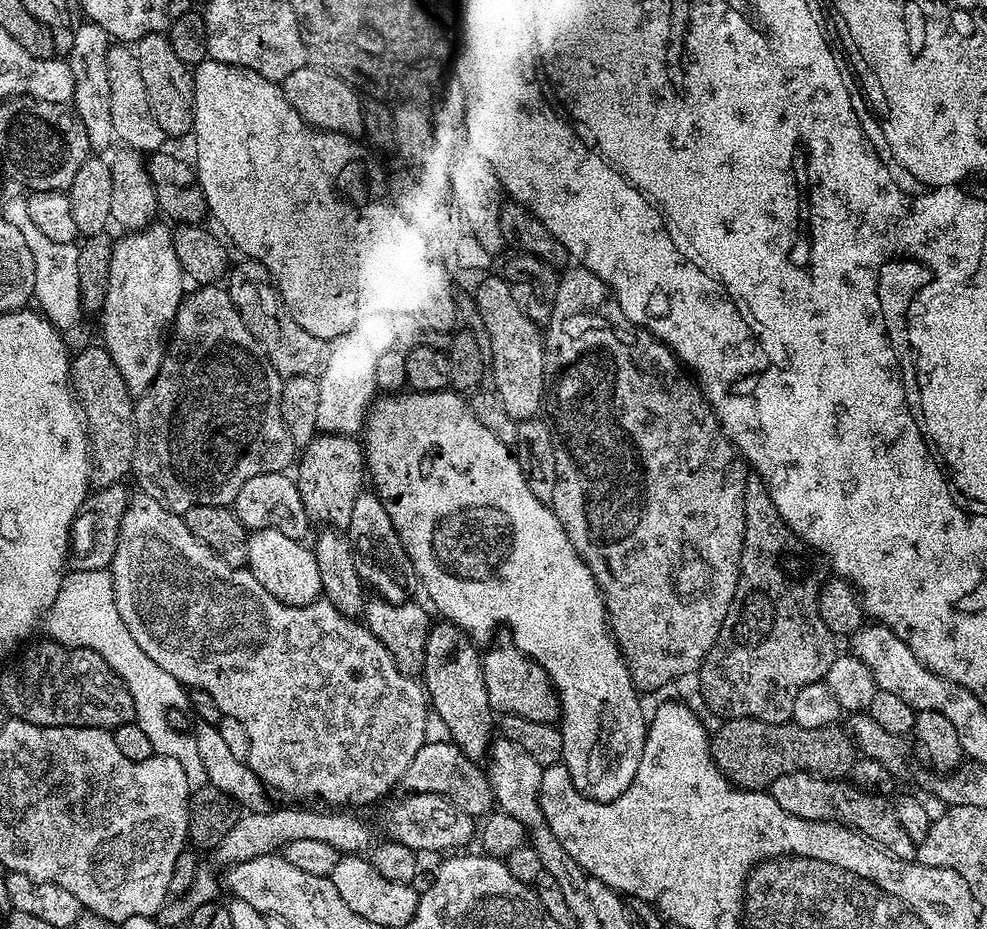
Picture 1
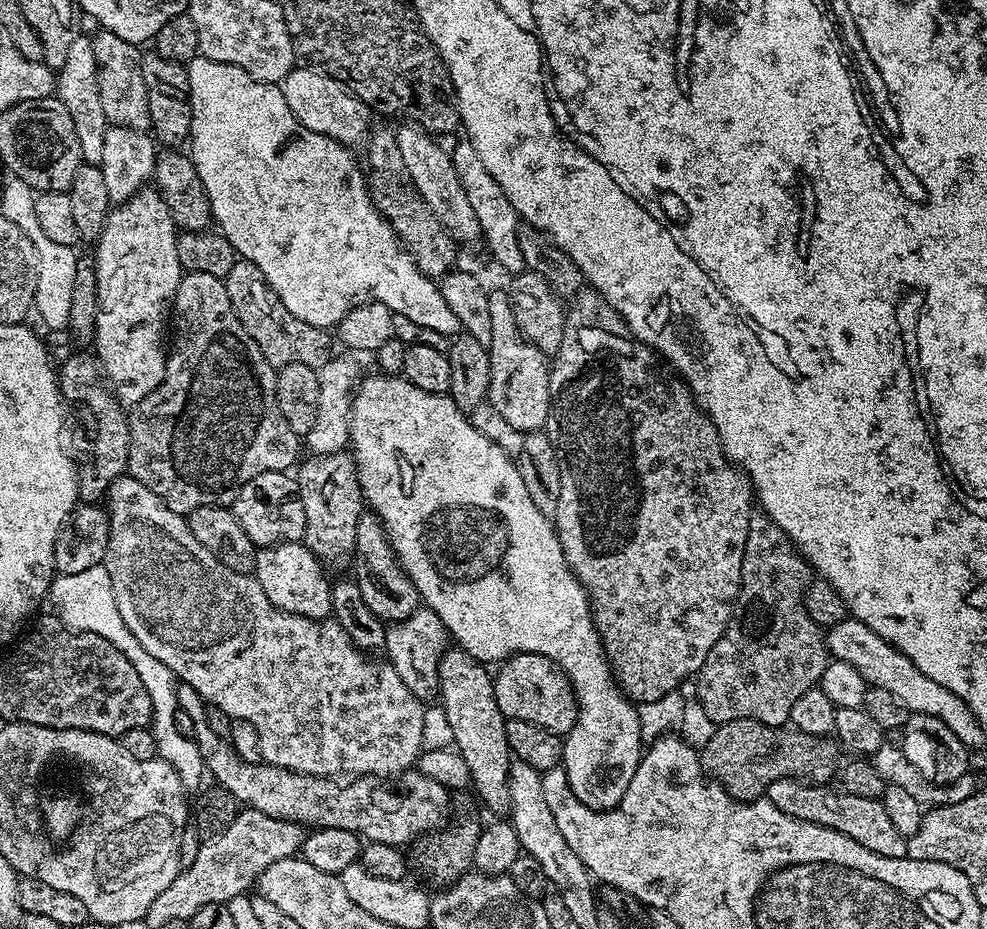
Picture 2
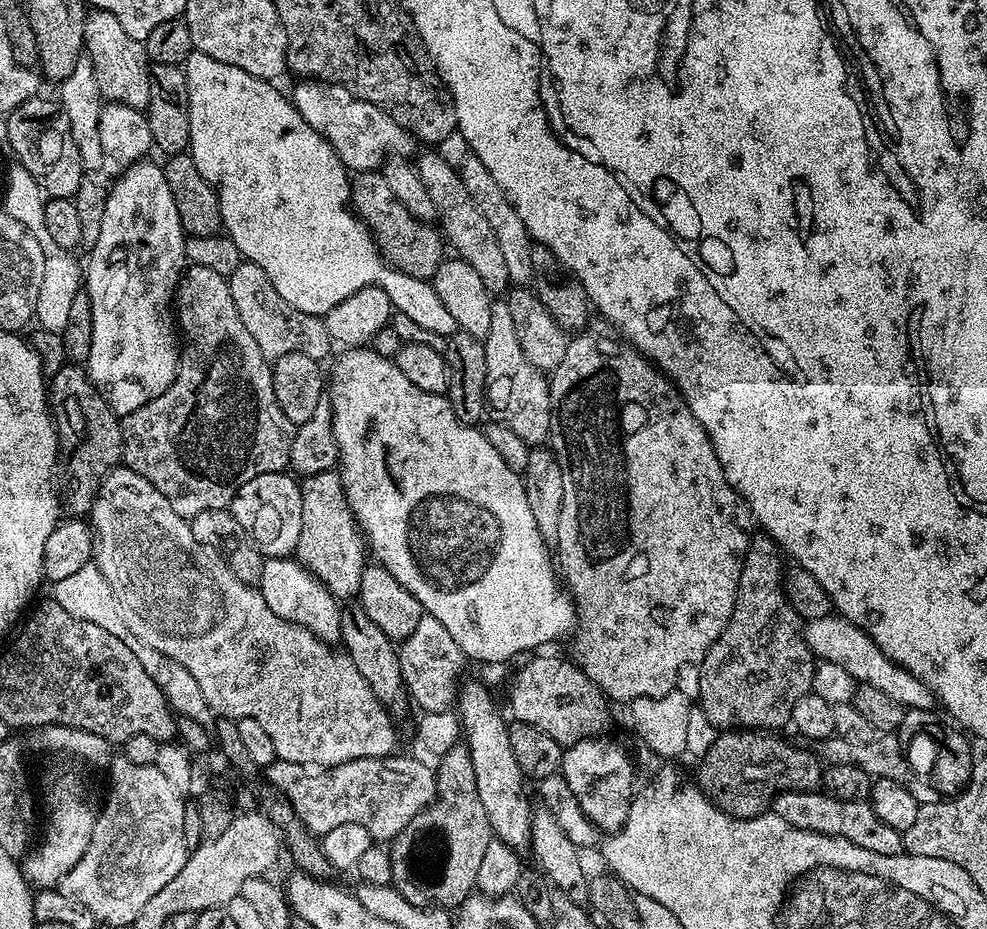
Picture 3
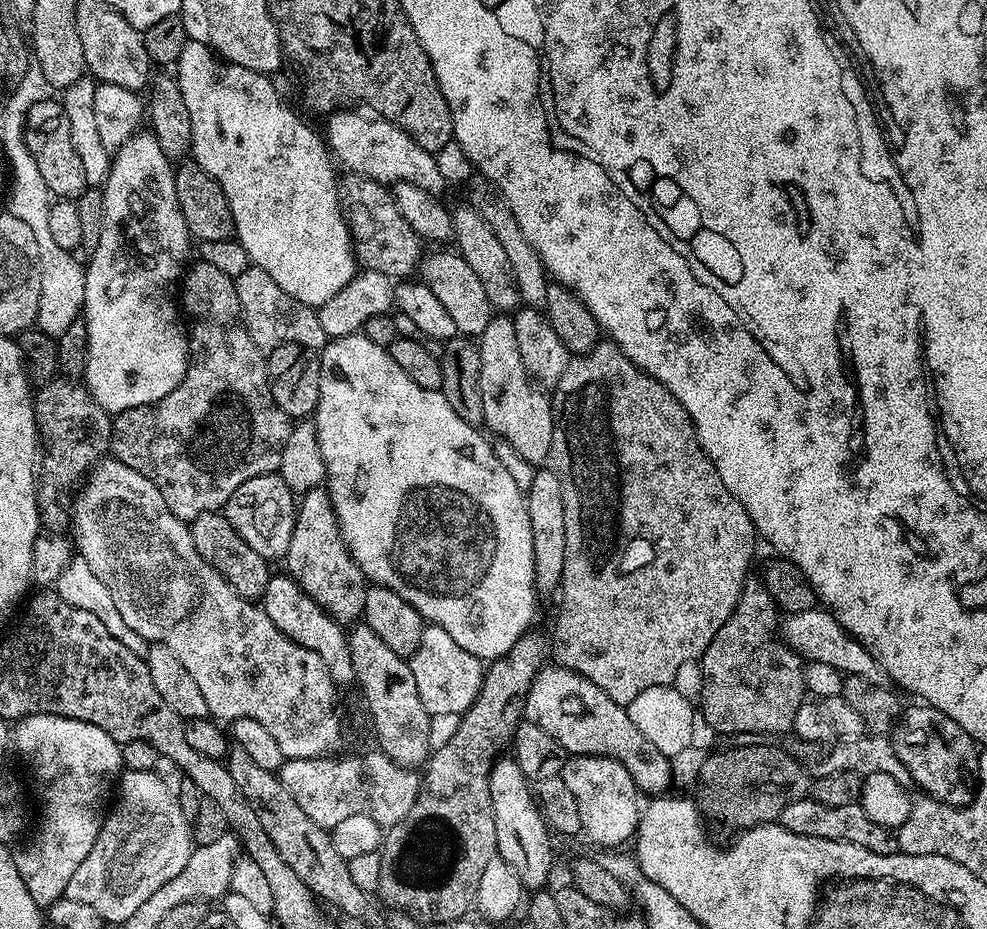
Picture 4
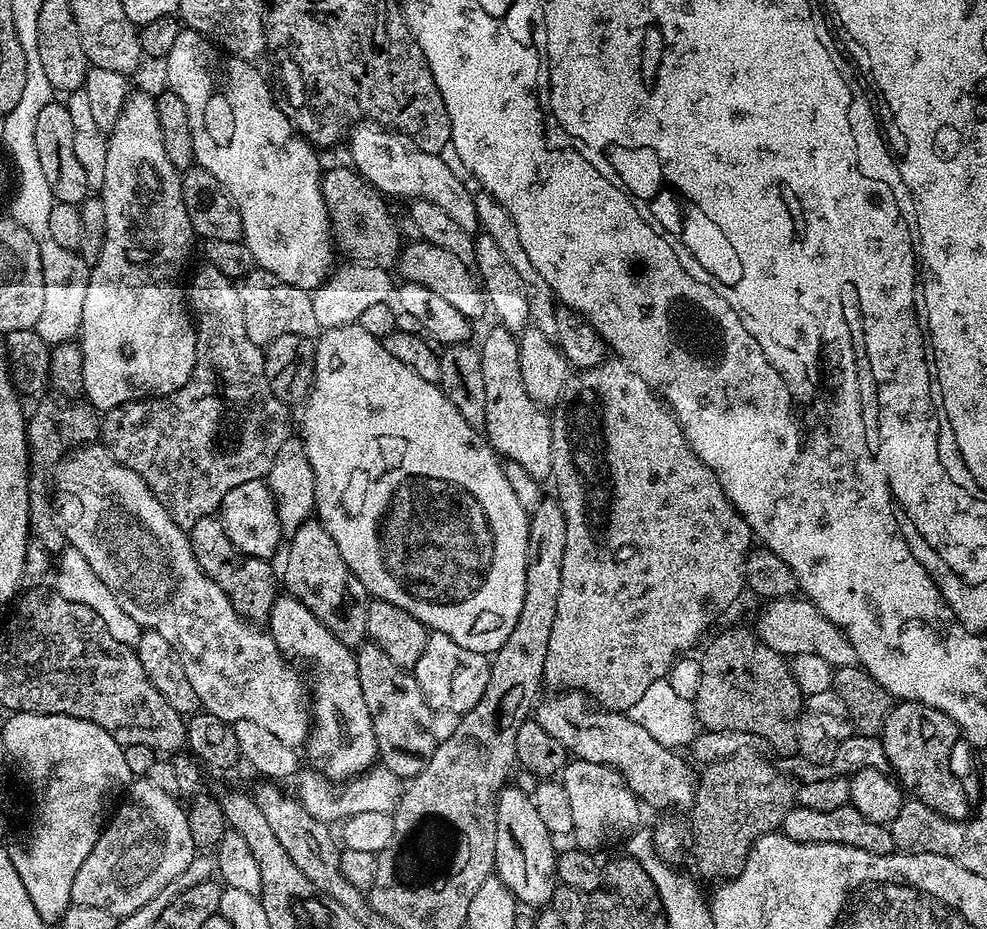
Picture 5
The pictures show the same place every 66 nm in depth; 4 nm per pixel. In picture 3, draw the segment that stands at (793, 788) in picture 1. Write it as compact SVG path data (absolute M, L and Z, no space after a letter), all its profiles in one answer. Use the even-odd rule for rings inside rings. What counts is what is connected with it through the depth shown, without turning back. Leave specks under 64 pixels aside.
M823 790L814 792L779 792L772 799L770 810L782 818L782 822L790 822L790 826L798 826L798 830L810 830L814 834L837 836L846 842L854 842L854 846L862 846L862 850L870 850L883 856L899 856L904 852L904 838L894 826L886 826L878 814L874 814L868 800L843 800L829 796Z

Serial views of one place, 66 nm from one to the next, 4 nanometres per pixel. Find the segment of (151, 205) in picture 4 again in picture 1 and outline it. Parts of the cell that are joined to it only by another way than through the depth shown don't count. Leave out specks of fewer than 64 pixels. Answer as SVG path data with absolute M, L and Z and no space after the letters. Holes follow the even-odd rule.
M153 222L143 230L124 234L112 245L110 254L110 270L108 271L108 289L102 315L104 315L104 340L102 347L114 358L114 366L122 376L128 389L134 394L144 392L154 382L158 370L164 361L166 351L166 329L176 319L176 311L186 295L186 277L178 262L178 254L174 254L172 228L167 223Z

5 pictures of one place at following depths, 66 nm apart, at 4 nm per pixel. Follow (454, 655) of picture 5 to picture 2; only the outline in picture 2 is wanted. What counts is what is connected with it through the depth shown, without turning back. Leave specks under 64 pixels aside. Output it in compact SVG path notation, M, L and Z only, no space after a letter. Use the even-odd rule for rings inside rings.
M422 606L410 614L410 618L397 620L387 625L384 634L383 651L388 652L387 663L406 682L406 690L414 694L421 702L437 695L440 690L440 683L436 677L436 667L440 665L440 659L444 657L446 649L449 647L450 637L448 631L444 629L442 618L434 614L434 610L427 606Z

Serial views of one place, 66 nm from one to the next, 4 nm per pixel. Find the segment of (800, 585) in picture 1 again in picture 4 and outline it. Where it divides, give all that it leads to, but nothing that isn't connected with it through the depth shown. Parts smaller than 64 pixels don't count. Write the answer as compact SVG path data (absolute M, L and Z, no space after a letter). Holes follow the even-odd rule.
M763 579L745 580L736 608L726 618L722 630L714 634L710 646L706 646L699 663L702 672L702 686L698 697L698 712L716 732L792 732L794 714L798 714L806 700L804 682L805 661L793 648L788 647L778 635L777 628L782 620L781 609L776 607L775 598L769 594Z

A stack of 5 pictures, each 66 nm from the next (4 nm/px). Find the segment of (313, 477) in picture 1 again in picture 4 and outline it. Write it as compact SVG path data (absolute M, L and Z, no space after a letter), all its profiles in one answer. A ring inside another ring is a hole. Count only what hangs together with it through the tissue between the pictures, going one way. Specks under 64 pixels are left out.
M327 487L312 488L299 497L294 534L286 557L287 575L324 607L342 626L351 626L364 615L370 584L364 571L356 565L340 533Z

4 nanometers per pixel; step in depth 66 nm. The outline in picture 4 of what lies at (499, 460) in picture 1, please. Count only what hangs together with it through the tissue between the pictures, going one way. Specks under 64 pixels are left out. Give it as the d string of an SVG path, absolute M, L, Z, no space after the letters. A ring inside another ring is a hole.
M359 331L349 336L329 339L319 349L320 357L320 393L318 406L314 413L314 423L318 434L318 446L322 450L322 458L326 466L326 487L334 514L338 518L338 526L342 538L346 542L348 552L354 562L364 571L365 577L373 585L394 590L401 598L406 598L414 610L428 624L437 624L462 646L462 650L470 650L481 662L491 662L505 656L522 638L525 632L533 627L532 619L536 616L536 575L534 574L534 538L530 530L530 514L525 493L510 478L506 466L498 462L492 444L484 441L485 433L479 427L462 422L458 414L454 414L454 406L446 402L443 391L426 390L426 386L418 386L414 378L406 375L406 370L394 362L388 349L378 346L378 342L370 342ZM572 756L564 763L562 773L574 802L578 802L580 832L604 848L616 848L633 839L640 825L641 801L636 801L638 789L634 778L613 756Z

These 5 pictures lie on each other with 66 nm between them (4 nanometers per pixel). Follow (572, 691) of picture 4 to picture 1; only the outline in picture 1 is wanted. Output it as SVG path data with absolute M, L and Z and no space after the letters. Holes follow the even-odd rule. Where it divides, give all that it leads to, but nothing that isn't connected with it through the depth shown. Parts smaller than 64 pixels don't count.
M511 643L501 648L492 648L482 656L486 694L490 698L493 713L504 716L530 718L530 722L556 724L561 719L560 695L552 685L552 679L542 670L538 662L530 659L525 652L519 652Z

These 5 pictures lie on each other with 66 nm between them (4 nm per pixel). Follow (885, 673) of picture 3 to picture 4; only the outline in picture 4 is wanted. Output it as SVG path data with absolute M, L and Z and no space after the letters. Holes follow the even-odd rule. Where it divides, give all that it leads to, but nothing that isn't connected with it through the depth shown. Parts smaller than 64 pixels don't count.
M817 606L810 610L793 612L783 617L778 628L779 635L788 647L793 648L796 653L808 662L826 662L834 666L844 676L861 676L866 682L884 684L886 677L884 668L876 661L875 656L852 637L842 625L839 624L831 612L823 607Z

